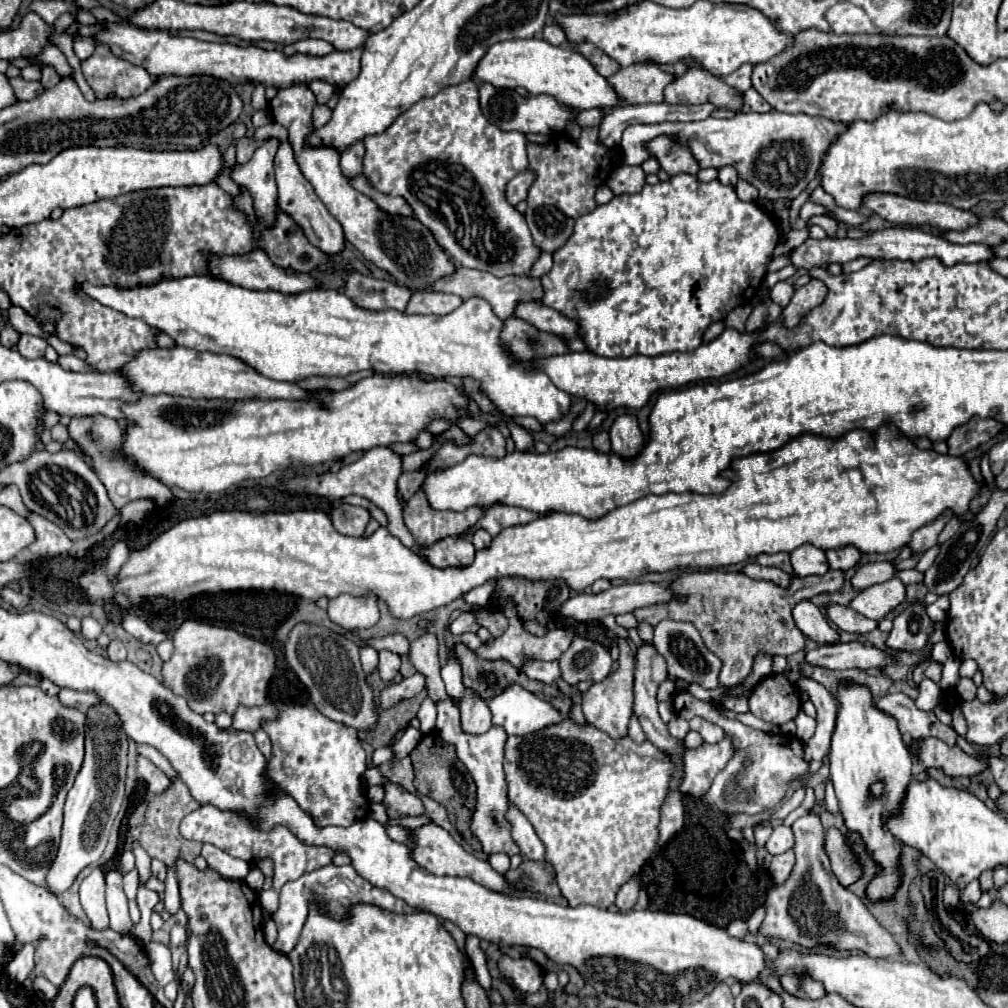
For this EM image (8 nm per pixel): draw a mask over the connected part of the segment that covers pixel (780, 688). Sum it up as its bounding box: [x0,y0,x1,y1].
[748,675,802,725]

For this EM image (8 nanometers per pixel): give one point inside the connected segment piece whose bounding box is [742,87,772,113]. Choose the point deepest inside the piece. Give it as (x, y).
(752, 101)

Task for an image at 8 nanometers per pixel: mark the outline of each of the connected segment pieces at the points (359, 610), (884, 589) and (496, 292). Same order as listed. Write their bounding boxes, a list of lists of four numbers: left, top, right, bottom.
[[328,595,378,629],[848,579,906,621],[430,267,542,319]]

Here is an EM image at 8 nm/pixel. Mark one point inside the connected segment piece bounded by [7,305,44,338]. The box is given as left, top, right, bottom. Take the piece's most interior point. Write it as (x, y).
(18, 318)

